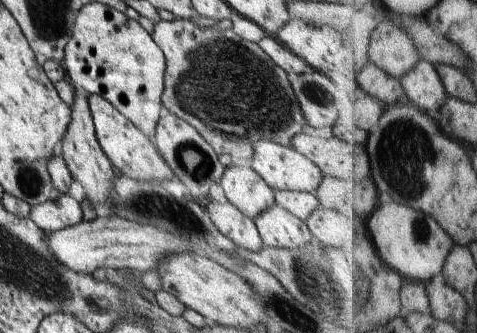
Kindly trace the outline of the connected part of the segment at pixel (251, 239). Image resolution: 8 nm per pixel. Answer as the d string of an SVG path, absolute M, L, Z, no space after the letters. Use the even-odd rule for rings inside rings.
M208 198L204 204L214 225L240 249L257 252L264 247L254 220L232 203L220 203Z

